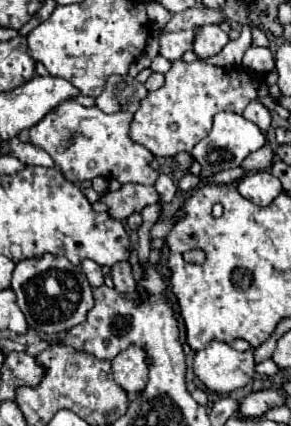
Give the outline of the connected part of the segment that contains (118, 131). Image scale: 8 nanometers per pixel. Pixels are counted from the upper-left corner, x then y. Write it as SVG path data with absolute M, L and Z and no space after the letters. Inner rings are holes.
M69 98L29 128L29 142L43 148L55 160L55 166L69 182L83 182L103 176L107 180L115 178L121 184L155 184L159 172L151 168L153 154L145 146L131 142L131 122L131 112L105 114L97 106L85 108L77 100Z

